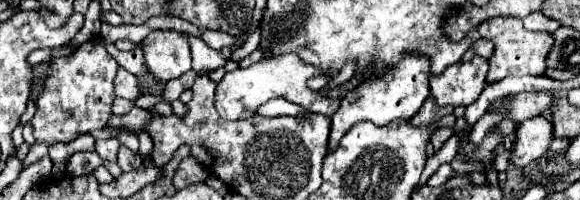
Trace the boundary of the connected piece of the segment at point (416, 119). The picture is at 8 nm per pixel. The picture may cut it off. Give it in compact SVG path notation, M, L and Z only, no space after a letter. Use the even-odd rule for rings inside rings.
M428 97L424 101L424 107L412 117L412 123L414 125L432 125L432 123L438 123L442 117L450 115L454 107L436 107L434 99Z

